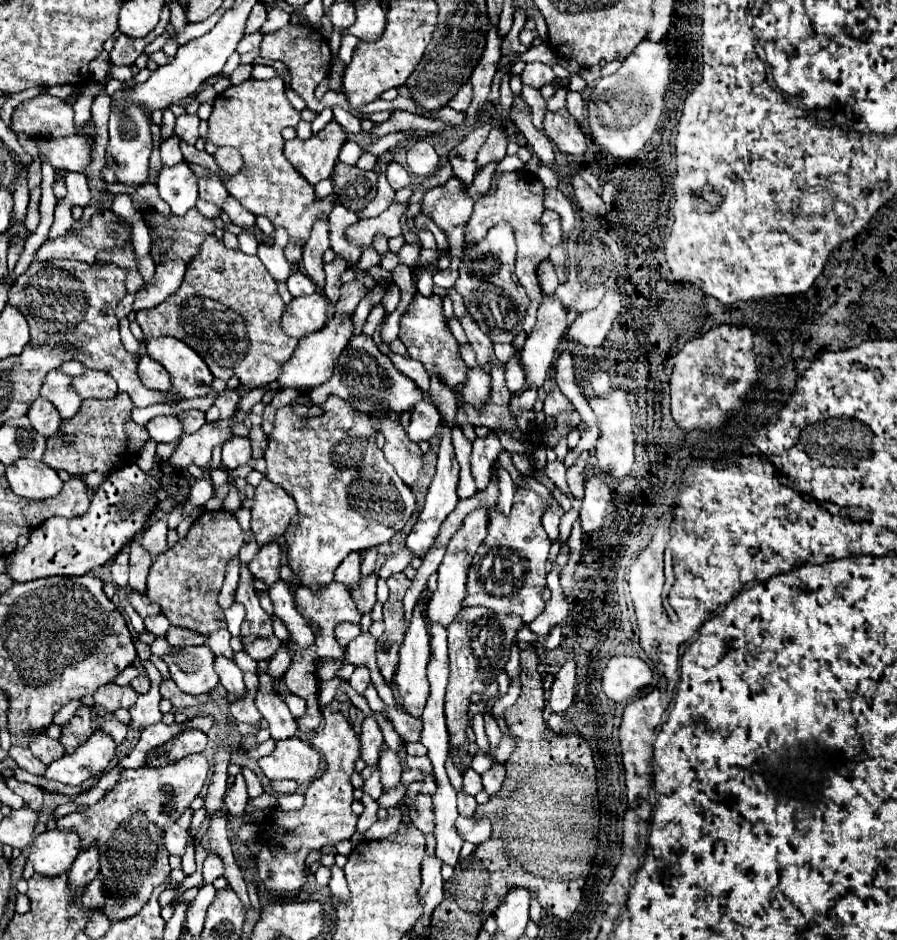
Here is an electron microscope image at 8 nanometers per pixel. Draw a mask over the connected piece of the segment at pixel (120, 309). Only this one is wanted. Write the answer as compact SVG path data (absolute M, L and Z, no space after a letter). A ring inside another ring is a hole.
M129 294L129 296L125 296L125 298L121 300L121 304L117 304L115 312L117 312L117 318L119 318L119 320L125 318L125 316L133 310L133 302L135 302L135 294Z

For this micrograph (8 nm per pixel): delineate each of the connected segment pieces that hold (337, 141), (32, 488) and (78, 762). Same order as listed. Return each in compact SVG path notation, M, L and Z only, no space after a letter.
M331 120L329 124L325 124L323 130L319 130L307 140L287 140L285 156L311 184L317 184L319 180L333 174L345 142L347 132L337 120Z
M27 458L9 464L5 476L11 490L23 498L51 498L63 488L63 480L51 466Z
M93 732L93 736L79 744L71 754L51 762L45 778L59 780L69 786L81 786L109 768L115 756L115 748L117 746L113 744L113 738L109 738L105 732Z

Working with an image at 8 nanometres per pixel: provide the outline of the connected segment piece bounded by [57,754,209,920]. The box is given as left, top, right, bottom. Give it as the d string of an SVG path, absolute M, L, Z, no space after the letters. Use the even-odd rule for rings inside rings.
M193 754L193 756L185 756L179 762L161 766L161 768L151 768L151 766L143 766L137 770L125 770L121 780L117 782L117 786L113 790L109 790L97 804L93 804L91 808L83 810L83 812L73 812L67 814L63 818L57 820L57 828L67 828L67 830L75 830L81 836L81 846L87 848L93 844L93 840L97 842L101 856L101 876L103 876L103 884L105 888L113 894L117 894L117 898L111 898L109 904L105 906L105 914L109 916L109 920L123 920L129 918L133 914L137 914L143 904L149 900L153 888L157 888L171 872L169 868L169 852L165 852L163 840L161 840L161 832L173 824L187 808L189 804L199 796L201 788L205 786L209 774L209 764L205 760L203 754Z

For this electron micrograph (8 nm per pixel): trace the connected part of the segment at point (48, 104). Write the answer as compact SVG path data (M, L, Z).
M41 94L37 98L21 102L15 108L11 130L45 140L73 136L73 108L51 94Z

